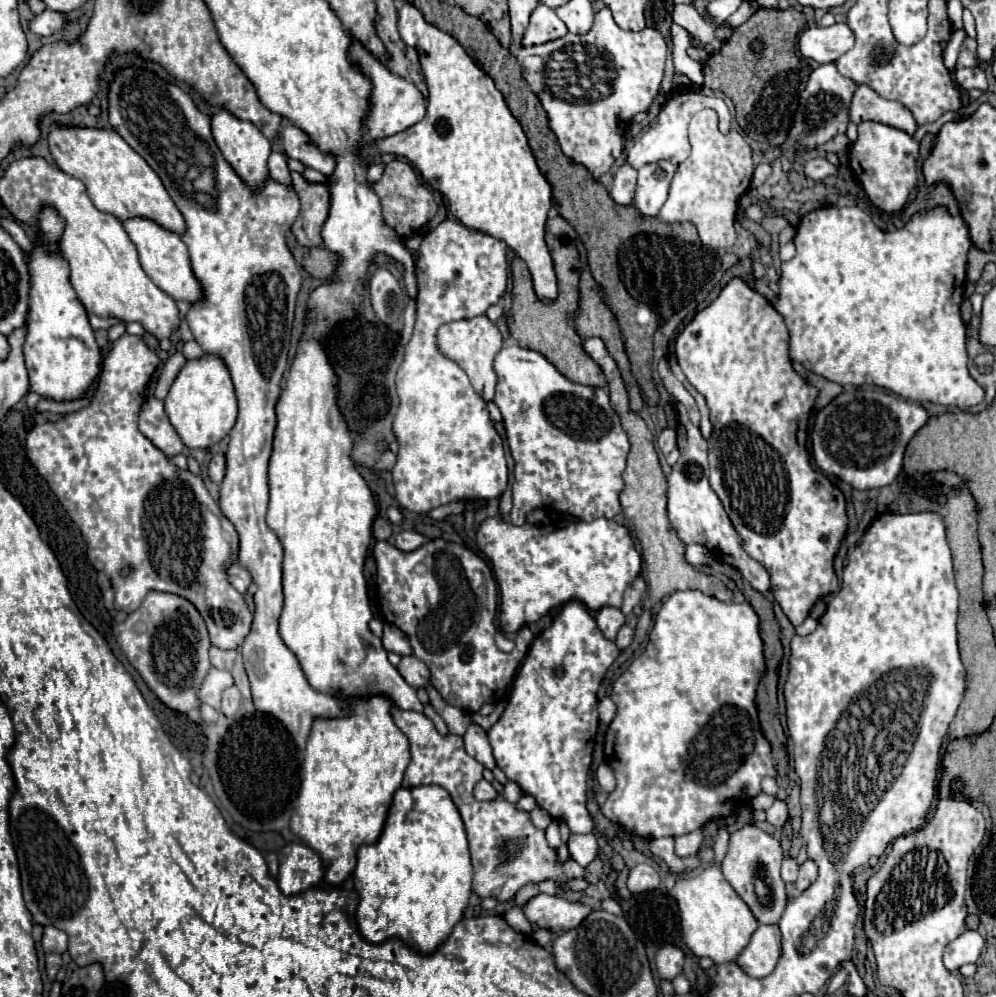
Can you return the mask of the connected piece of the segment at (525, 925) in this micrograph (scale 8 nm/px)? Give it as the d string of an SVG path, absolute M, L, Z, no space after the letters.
M510 907L506 913L504 913L504 919L516 929L516 931L520 931L520 933L526 933L526 935L530 935L532 933L532 927L530 927L530 921L524 917L524 913L522 913L522 909L520 907Z

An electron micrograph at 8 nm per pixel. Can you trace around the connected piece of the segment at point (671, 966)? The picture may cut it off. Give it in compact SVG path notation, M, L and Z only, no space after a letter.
M664 945L662 949L658 949L658 953L656 953L656 969L658 969L662 979L672 981L674 977L682 975L682 967L684 967L684 953L678 947Z

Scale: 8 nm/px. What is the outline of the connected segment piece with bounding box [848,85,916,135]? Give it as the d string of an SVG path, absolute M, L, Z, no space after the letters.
M858 85L848 113L850 113L850 121L854 121L856 125L864 121L876 121L876 123L902 129L908 135L914 135L916 131L916 121L902 103L880 97L868 85Z

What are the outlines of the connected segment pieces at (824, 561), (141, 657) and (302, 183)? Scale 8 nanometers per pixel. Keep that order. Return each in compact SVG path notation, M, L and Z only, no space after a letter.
M732 279L722 291L720 295L704 309L700 311L688 325L686 329L678 335L676 339L676 357L678 357L678 365L682 367L686 379L692 383L692 387L704 395L706 399L706 405L710 409L710 421L712 421L712 435L708 439L708 461L710 461L710 487L716 491L716 495L720 497L734 529L738 531L740 539L742 539L742 547L744 551L756 559L770 575L770 589L774 593L774 599L778 601L778 605L782 607L784 615L790 619L792 625L800 625L810 607L818 601L818 597L824 597L832 591L836 591L838 587L838 579L836 579L836 573L834 573L834 557L842 545L842 539L846 535L846 529L848 529L848 517L846 517L846 501L844 501L844 495L842 491L832 485L832 481L814 471L810 461L808 461L808 451L806 451L806 425L808 425L808 415L810 415L810 409L816 401L816 387L808 385L794 369L792 369L792 363L790 363L790 357L788 357L788 329L784 325L784 319L780 319L780 315L776 313L776 309L762 297L758 295L754 289L746 287L746 283L742 279Z
M150 591L140 609L113 627L114 637L128 663L140 673L150 691L170 709L188 713L202 705L198 689L210 671L210 637L198 609L180 595Z
M292 173L294 191L300 197L300 215L290 227L296 241L304 247L322 247L322 225L328 219L330 209L330 185L308 183L300 173Z

